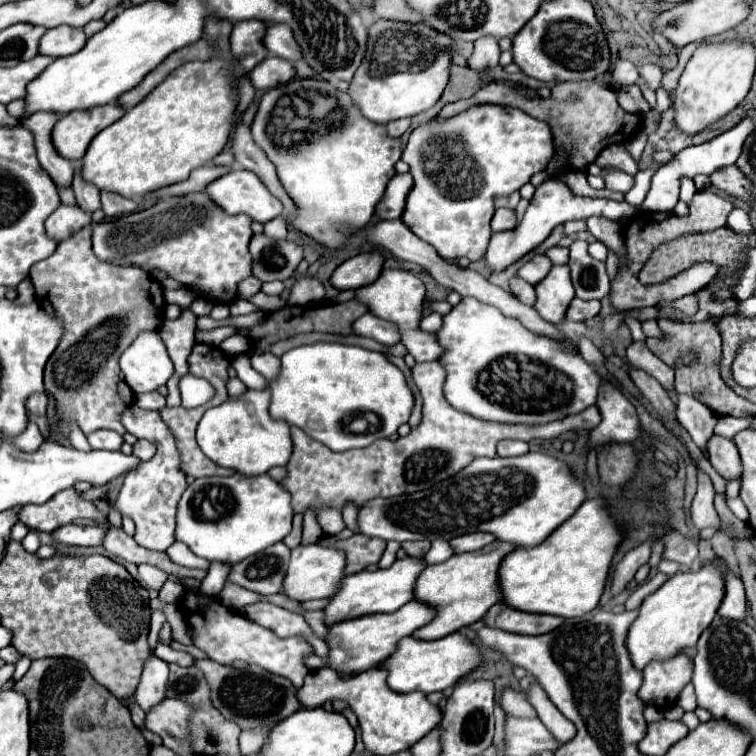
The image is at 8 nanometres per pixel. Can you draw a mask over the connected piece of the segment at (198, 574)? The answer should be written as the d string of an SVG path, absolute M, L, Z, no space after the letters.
M108 526L102 546L120 556L126 562L134 562L134 564L154 564L160 570L164 570L166 574L178 574L178 576L190 576L190 578L198 578L202 580L206 576L206 570L200 568L186 568L180 564L174 564L166 552L158 552L158 550L148 550L136 544L136 540L132 536L128 536L122 528L116 526Z

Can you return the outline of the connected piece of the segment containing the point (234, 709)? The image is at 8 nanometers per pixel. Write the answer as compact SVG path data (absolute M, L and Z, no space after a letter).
M196 660L196 666L202 668L206 682L210 684L212 704L222 706L222 716L230 722L236 722L240 730L264 728L268 734L278 722L302 708L298 700L298 688L288 678L272 674L256 664L250 664L248 668L234 668L222 666L214 660Z

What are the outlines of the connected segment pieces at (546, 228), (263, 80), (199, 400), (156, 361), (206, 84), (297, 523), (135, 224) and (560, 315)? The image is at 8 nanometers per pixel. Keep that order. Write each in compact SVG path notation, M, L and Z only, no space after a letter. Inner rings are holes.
M550 178L550 180L546 180L544 184L540 184L536 188L536 194L530 200L530 206L528 206L522 222L514 230L492 234L492 240L490 240L488 250L486 250L486 256L484 256L486 268L490 272L502 272L502 270L506 270L514 262L518 262L522 256L526 256L528 252L532 252L536 246L540 246L558 224L564 224L568 220L584 220L588 216L606 216L610 220L620 220L622 216L624 218L630 218L634 212L636 212L636 208L630 206L628 202L596 200L596 198L580 198L580 196L574 196L568 190L566 184L562 184L558 178Z
M276 56L264 58L264 62L260 62L250 72L250 80L256 90L270 90L280 84L288 84L292 78L296 78L294 64ZM290 70L292 70L292 76L290 76Z
M184 374L178 382L178 388L182 394L182 406L188 410L204 406L208 400L214 398L214 386L194 374Z
M158 332L140 334L120 356L120 368L136 394L158 390L174 374L174 364Z
M212 58L206 62L186 62L174 70L160 86L156 86L140 104L130 108L120 120L110 124L104 132L96 134L90 142L82 162L82 178L100 190L116 192L126 198L142 198L152 190L170 186L188 178L188 174L222 152L236 118L236 94L232 92L232 62Z
M296 514L294 516L294 526L292 526L292 532L284 538L284 544L288 548L296 548L302 540L302 514Z
M196 192L196 194L186 194L186 196L176 196L176 198L166 198L158 200L154 206L132 212L128 216L120 216L116 220L104 220L92 226L92 248L94 254L110 264L134 264L144 270L168 270L170 278L196 286L200 290L206 290L206 298L212 302L220 304L230 304L234 302L236 296L236 286L240 280L252 276L252 256L248 254L248 244L252 238L252 220L246 214L230 216L224 214L224 210L216 208L216 204L206 196L206 192Z
M554 266L548 276L536 286L536 310L552 324L560 324L566 318L566 310L574 298L574 286L570 282L568 266Z

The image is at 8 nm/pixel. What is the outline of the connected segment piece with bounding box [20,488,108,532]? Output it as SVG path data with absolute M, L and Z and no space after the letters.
M74 488L58 492L42 506L24 506L20 512L20 520L40 532L54 532L76 518L88 518L96 524L104 524L108 520L106 514L94 508L92 502L82 500L80 492Z

